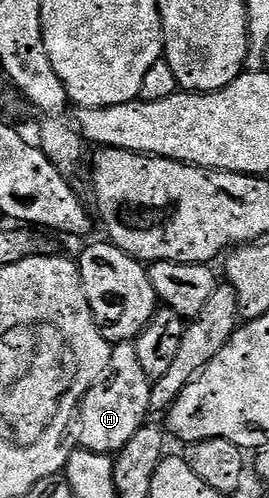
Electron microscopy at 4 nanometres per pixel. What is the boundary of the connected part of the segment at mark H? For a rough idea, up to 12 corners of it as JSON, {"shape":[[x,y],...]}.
{"shape":[[132,342],[84,393],[83,449],[112,456],[149,417]]}

